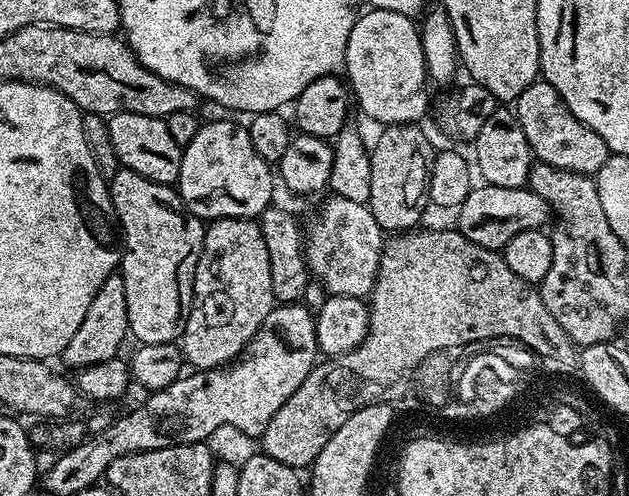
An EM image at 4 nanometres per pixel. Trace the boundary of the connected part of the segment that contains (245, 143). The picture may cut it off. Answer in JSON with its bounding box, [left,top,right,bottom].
[175,121,275,219]

